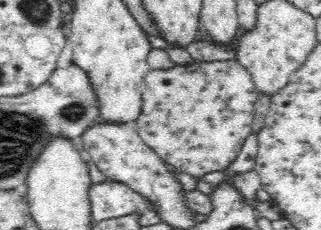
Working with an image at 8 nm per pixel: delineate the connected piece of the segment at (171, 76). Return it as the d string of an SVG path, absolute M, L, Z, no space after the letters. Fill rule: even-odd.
M193 60L186 65L174 65L169 70L149 69L142 77L141 110L134 122L137 134L177 171L197 178L213 171L225 171L238 160L236 156L243 150L243 141L253 133L250 127L255 116L253 104L261 92L254 90L252 80L236 60Z

